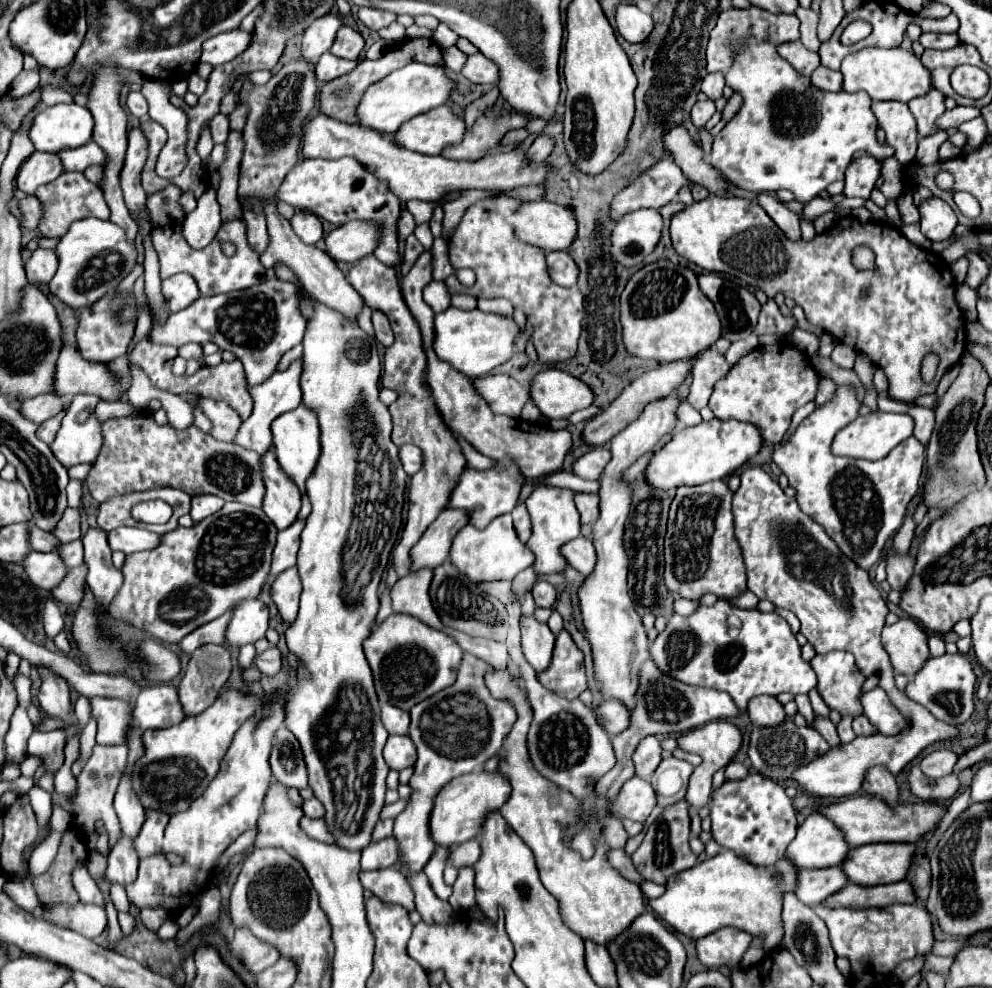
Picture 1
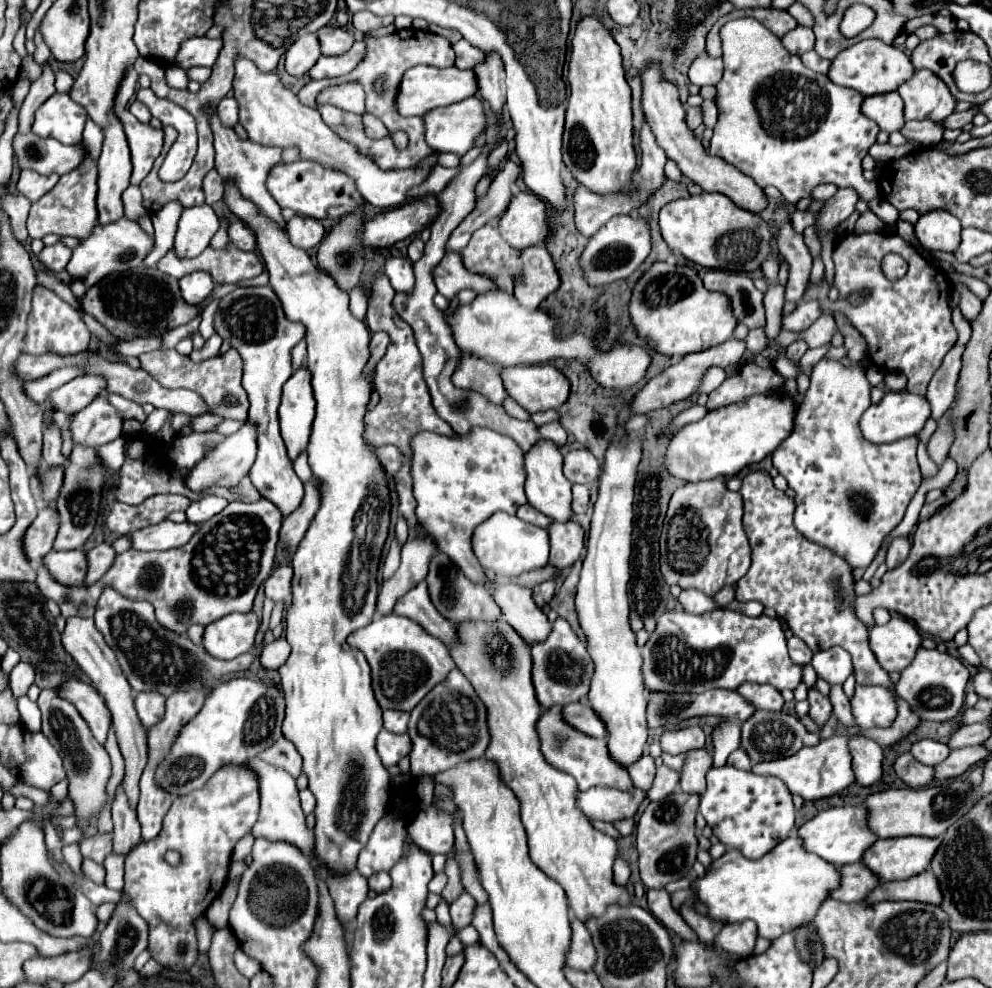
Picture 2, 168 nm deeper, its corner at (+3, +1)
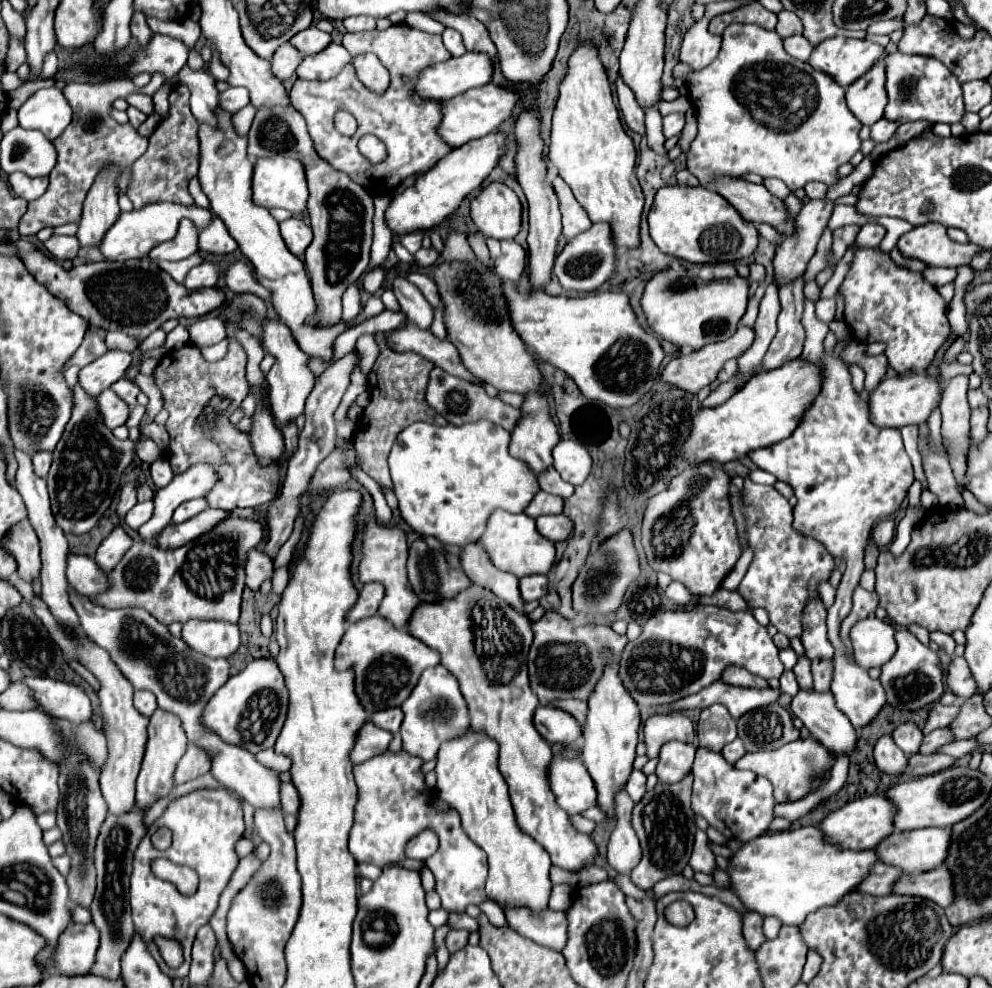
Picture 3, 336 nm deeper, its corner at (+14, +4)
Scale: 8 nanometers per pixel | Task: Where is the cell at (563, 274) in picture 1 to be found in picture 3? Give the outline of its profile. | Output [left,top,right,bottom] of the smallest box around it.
[494,241,526,281]

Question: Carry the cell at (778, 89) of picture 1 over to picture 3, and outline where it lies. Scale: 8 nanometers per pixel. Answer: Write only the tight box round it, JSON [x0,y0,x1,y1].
[674,23,862,191]

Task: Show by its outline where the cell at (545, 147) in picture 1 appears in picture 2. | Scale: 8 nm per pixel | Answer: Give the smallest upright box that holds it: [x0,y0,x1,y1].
[447,160,521,252]

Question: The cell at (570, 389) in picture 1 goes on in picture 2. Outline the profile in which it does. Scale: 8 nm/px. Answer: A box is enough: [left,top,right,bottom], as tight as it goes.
[503,366,569,414]

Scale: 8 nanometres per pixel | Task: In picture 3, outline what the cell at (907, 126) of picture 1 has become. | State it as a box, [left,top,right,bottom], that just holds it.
[846,59,888,127]

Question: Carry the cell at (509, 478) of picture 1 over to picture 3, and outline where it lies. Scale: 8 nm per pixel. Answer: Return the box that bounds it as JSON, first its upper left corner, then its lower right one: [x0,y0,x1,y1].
[388,419,540,545]

